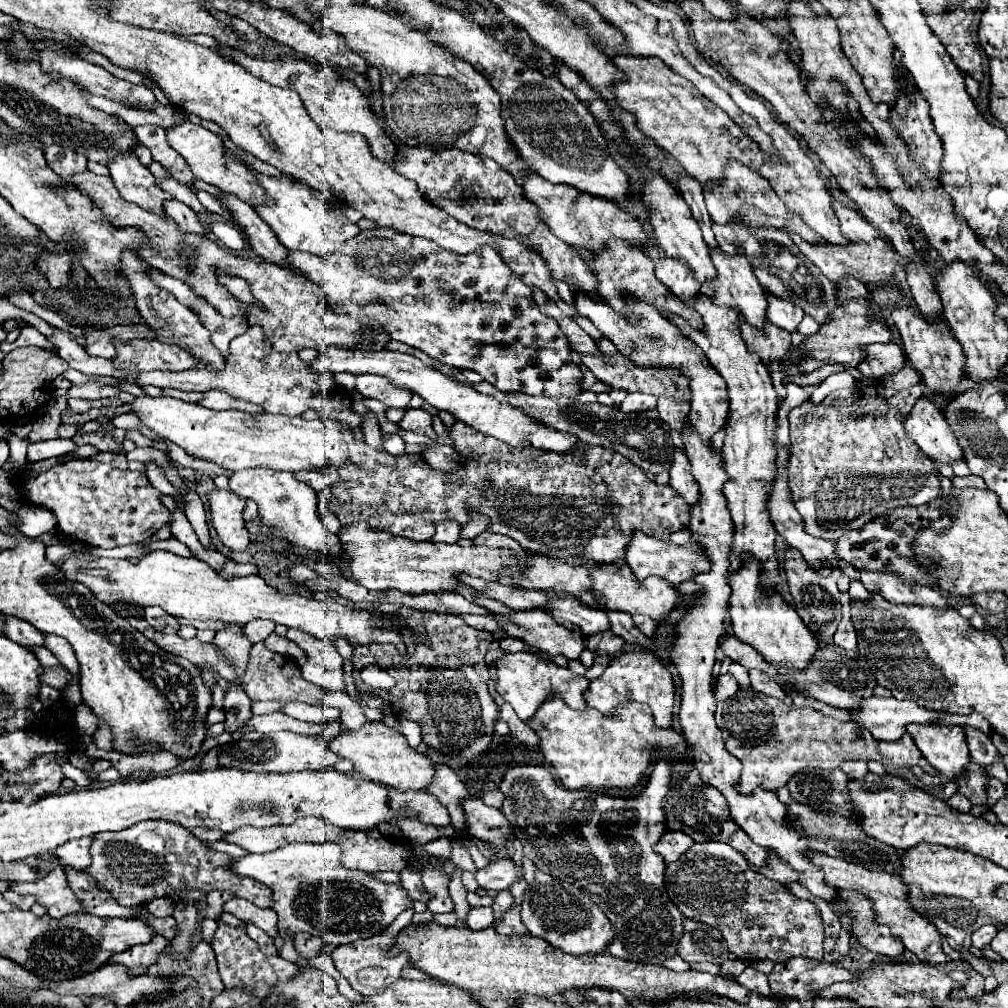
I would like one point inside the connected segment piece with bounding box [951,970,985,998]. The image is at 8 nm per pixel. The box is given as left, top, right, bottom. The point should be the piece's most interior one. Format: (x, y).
(974, 988)

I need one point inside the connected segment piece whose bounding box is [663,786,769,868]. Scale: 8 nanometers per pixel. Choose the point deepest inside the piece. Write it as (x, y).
(705, 811)

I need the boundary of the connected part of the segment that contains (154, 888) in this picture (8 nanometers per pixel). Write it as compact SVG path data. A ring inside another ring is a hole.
M145 820L121 832L101 832L93 836L91 858L93 864L85 872L89 872L99 886L109 890L121 906L149 904L151 900L167 898L177 890L227 890L237 898L257 904L259 908L273 906L273 894L265 884L233 874L233 870L225 870L225 866L233 862L231 856L209 850L207 842L195 838L187 828L165 820ZM145 832L155 832L161 838L161 850L145 850L137 844L137 838Z

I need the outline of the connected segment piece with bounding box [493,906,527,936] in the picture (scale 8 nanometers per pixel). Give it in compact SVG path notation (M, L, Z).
M513 906L509 912L503 914L503 920L499 924L493 924L495 930L499 934L519 934L519 936L525 936L527 934L527 928L525 924L521 922L521 906Z

